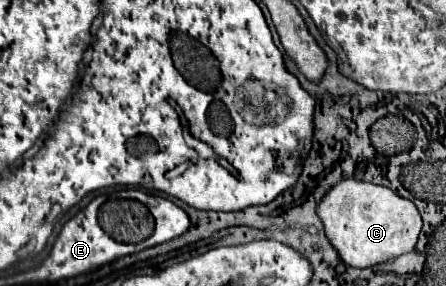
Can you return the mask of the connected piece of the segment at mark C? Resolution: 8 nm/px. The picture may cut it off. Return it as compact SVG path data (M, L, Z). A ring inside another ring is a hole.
M356 179L338 181L322 197L316 211L330 245L338 251L338 257L356 269L374 267L412 251L422 229L420 213L410 199L396 195L384 185Z

